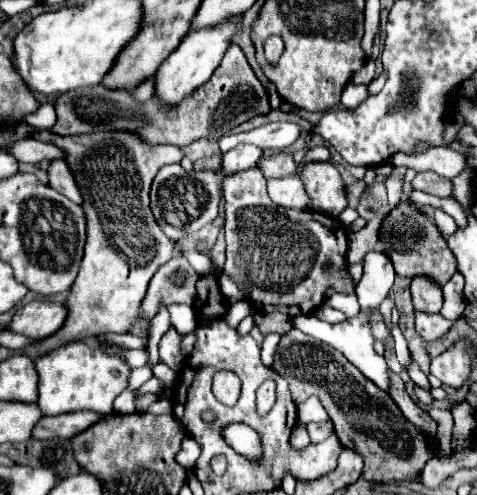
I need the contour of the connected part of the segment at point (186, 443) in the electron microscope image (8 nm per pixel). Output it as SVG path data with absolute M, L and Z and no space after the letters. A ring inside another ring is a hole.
M186 435L186 439L182 441L182 449L176 455L176 461L184 469L192 469L194 463L196 463L196 459L198 459L198 455L200 455L200 447L196 445L196 441L190 435Z

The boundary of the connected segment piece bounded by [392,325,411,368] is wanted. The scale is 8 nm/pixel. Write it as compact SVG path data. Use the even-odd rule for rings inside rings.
M392 325L392 336L395 342L395 353L402 367L407 368L411 363L411 354L402 332L396 325Z

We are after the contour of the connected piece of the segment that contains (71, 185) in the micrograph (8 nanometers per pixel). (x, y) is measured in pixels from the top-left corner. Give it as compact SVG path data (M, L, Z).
M52 159L50 161L50 167L48 167L48 183L58 193L64 193L76 205L82 203L82 197L80 197L80 191L76 187L76 183L74 183L74 177L72 177L68 165L62 159Z

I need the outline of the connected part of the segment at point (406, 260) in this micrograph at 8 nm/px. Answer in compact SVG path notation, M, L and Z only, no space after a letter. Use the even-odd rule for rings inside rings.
M400 201L382 221L380 227L380 249L394 265L396 275L400 277L432 277L438 285L444 285L456 273L456 257L452 257L452 249L444 237L440 237L440 229L436 229L434 219L416 209L408 201Z

